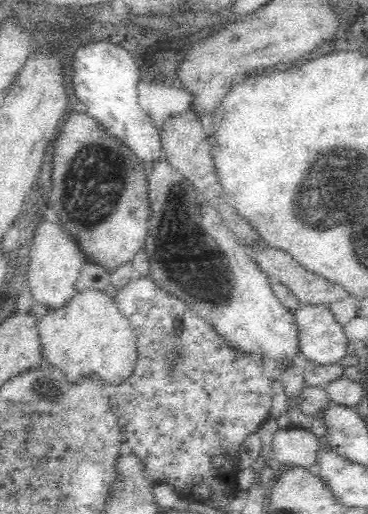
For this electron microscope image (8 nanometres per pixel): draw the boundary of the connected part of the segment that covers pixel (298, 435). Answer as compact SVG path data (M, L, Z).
M310 428L279 429L272 440L274 457L282 467L304 466L313 473L318 473L321 451L329 451L325 438L317 438Z

